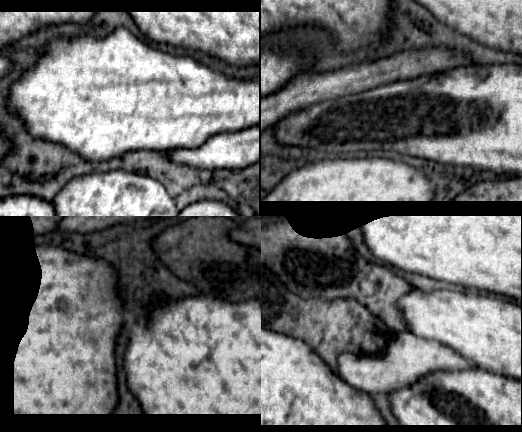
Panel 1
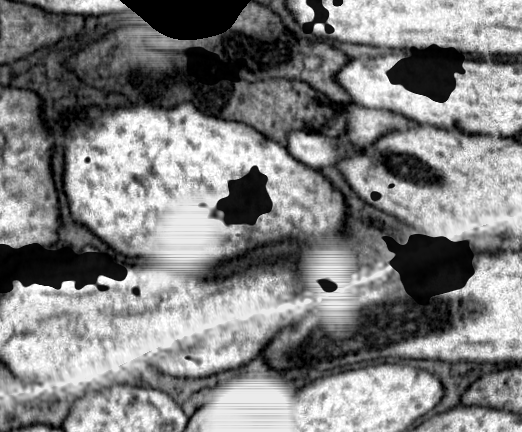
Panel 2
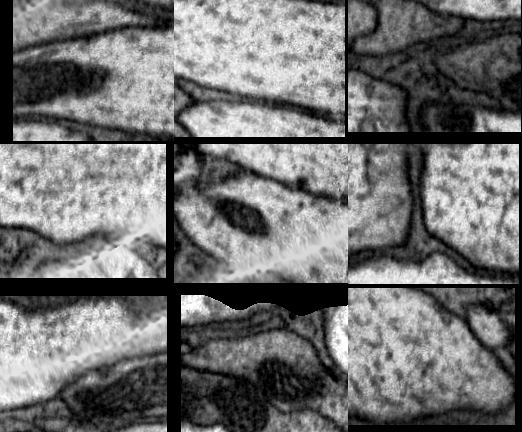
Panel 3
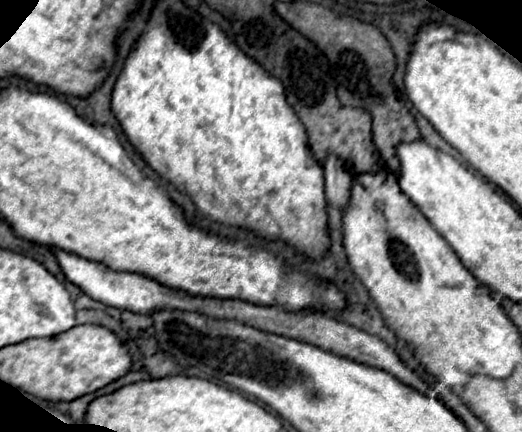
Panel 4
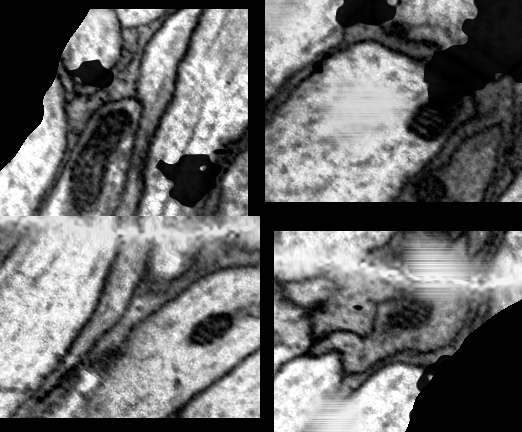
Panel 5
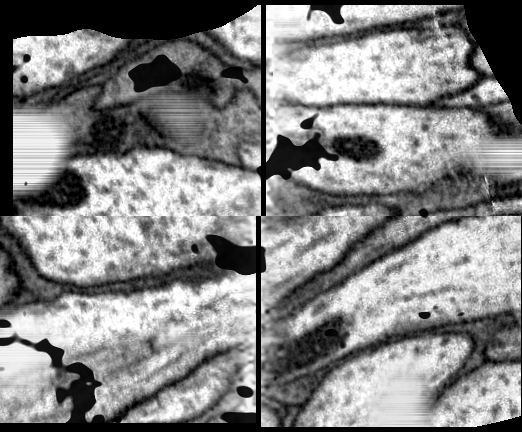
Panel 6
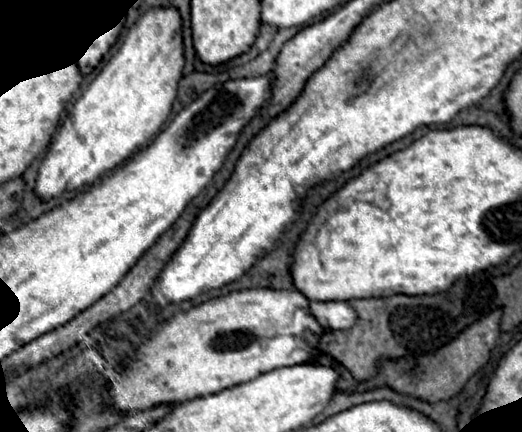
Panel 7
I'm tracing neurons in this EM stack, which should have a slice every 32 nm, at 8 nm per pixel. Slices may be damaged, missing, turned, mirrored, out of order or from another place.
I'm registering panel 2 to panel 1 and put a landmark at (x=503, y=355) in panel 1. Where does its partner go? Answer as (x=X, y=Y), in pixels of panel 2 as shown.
(x=455, y=111)

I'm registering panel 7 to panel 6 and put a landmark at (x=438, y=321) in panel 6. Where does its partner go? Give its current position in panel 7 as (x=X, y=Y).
(x=82, y=196)

